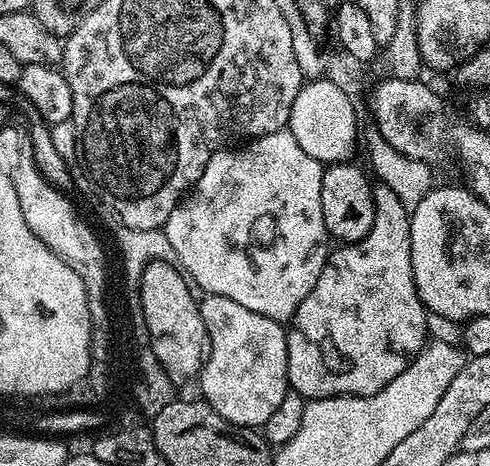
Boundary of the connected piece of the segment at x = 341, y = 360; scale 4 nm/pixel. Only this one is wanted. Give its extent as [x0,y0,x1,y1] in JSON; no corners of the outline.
[287,182,429,400]

